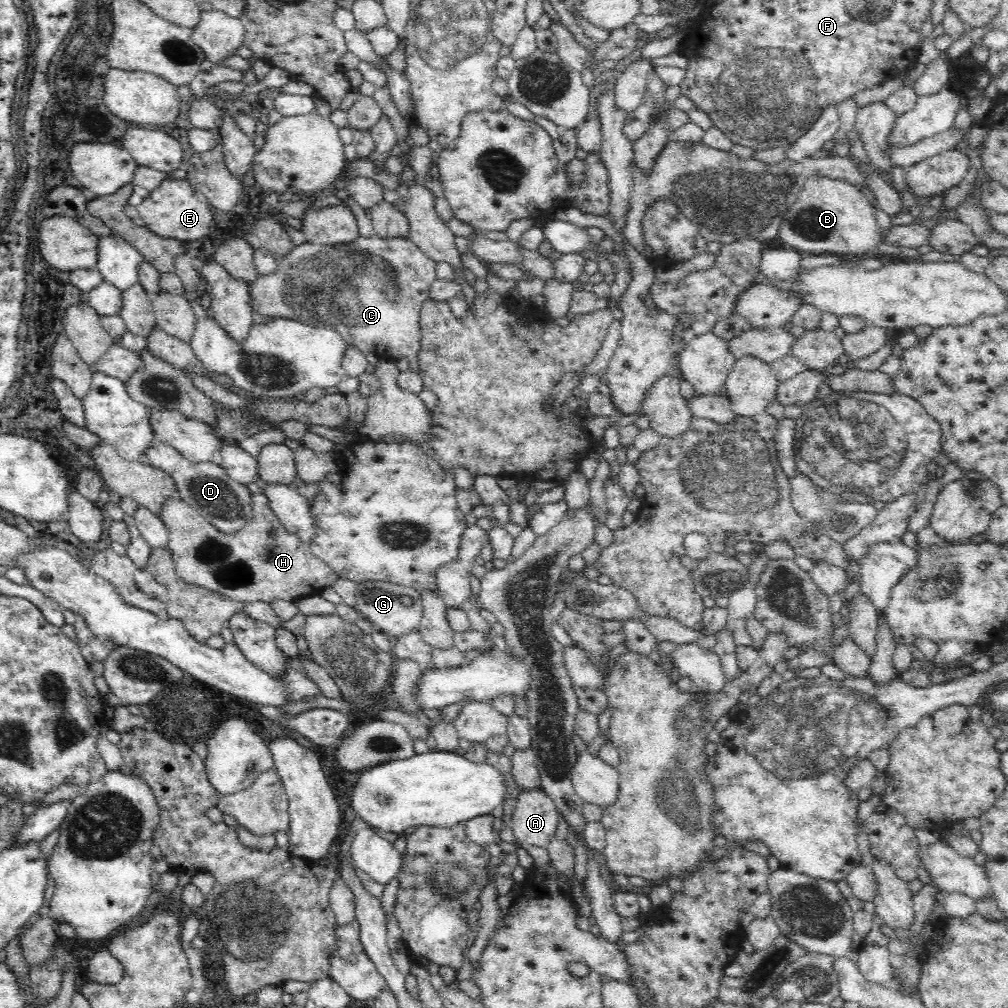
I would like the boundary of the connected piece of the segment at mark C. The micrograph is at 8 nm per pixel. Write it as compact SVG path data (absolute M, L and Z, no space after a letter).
M370 236L370 238L359 237L356 241L350 242L350 244L316 244L305 243L296 245L288 254L277 258L276 272L267 275L259 275L254 282L249 286L251 305L254 312L267 316L269 318L283 318L292 319L296 321L302 321L304 324L309 324L313 327L330 327L337 330L342 339L346 341L349 346L357 346L362 354L376 354L381 359L396 359L399 362L404 363L409 356L418 356L420 348L422 348L422 335L420 334L420 316L422 310L422 304L425 300L430 299L430 286L437 279L436 268L437 262L426 256L422 249L418 247L412 240L406 238L390 238L384 239L381 237Z

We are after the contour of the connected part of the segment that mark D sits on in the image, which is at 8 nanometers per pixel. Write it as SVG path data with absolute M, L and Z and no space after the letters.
M154 445L144 454L151 466L165 471L176 484L178 497L194 507L220 532L238 532L254 516L252 493L246 485L231 480L222 466L211 461L190 461L170 445Z

